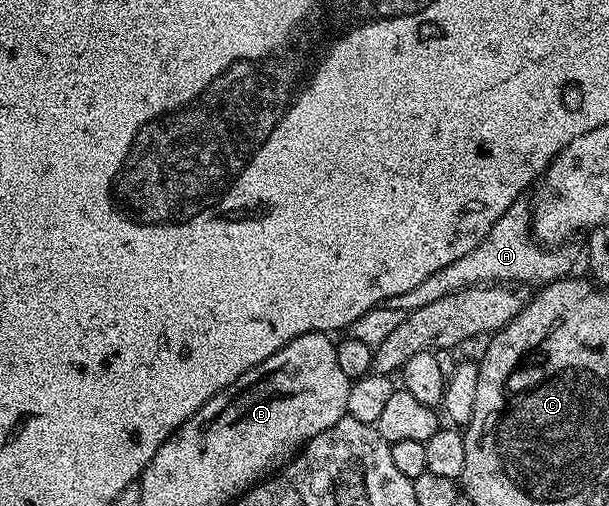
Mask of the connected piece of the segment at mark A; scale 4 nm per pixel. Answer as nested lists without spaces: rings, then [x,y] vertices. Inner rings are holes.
[[[518,200],[511,208],[507,208],[507,212],[503,212],[503,216],[499,216],[499,220],[495,220],[491,232],[487,232],[487,236],[474,250],[467,252],[467,256],[459,256],[459,260],[447,264],[447,268],[439,268],[439,272],[435,272],[435,276],[427,276],[427,280],[423,280],[423,284],[388,299],[387,305],[392,310],[412,312],[443,296],[453,294],[457,290],[465,290],[470,284],[530,284],[529,282],[548,284],[572,275],[574,273],[572,252],[565,250],[566,248],[546,248],[534,241],[531,237],[531,210],[526,203],[525,206],[523,203],[524,201]]]

